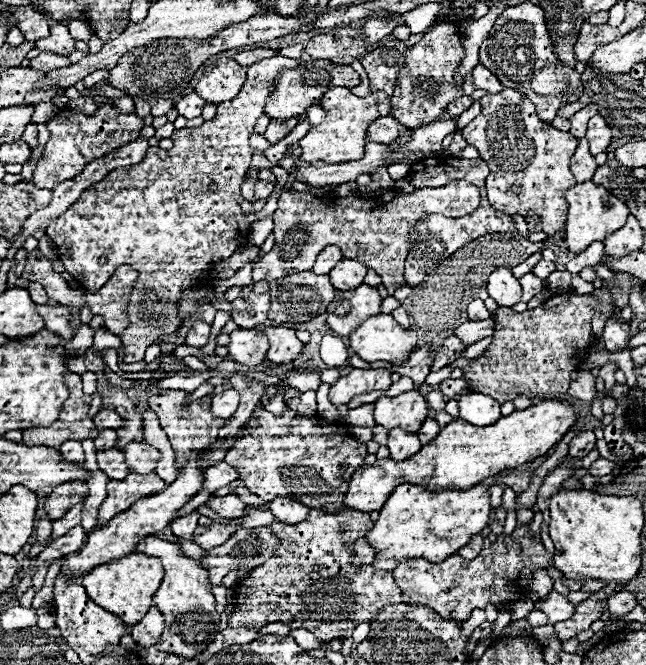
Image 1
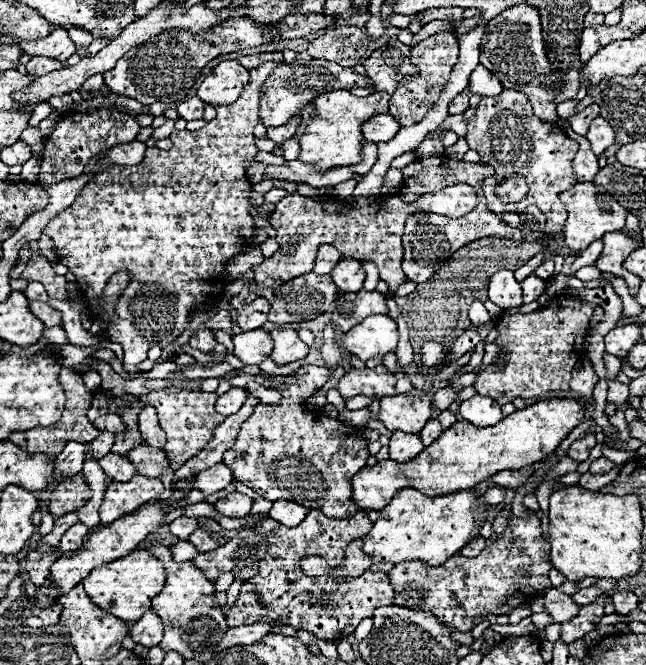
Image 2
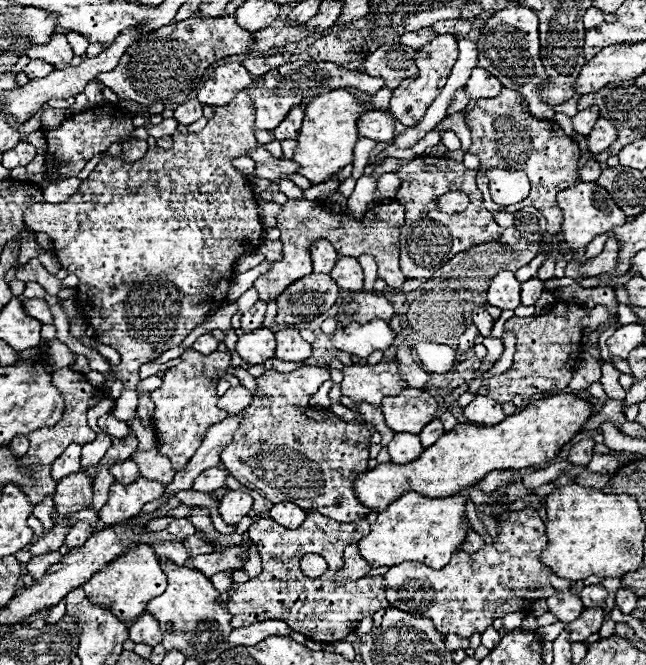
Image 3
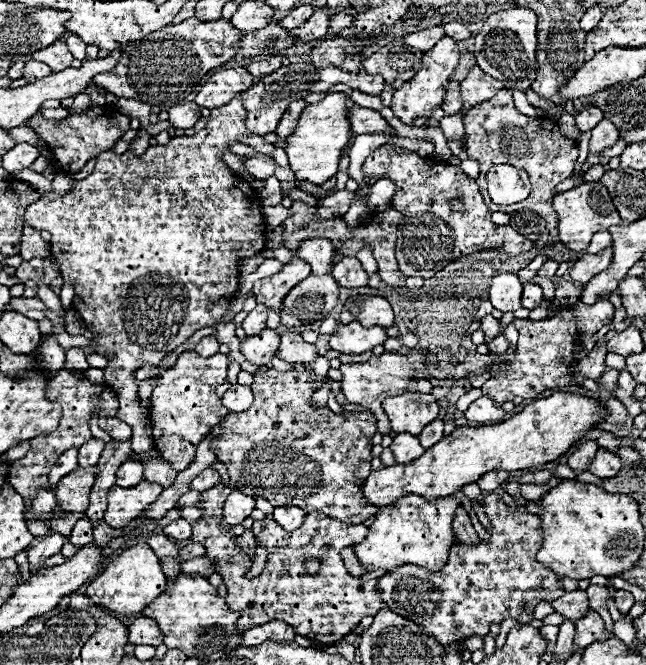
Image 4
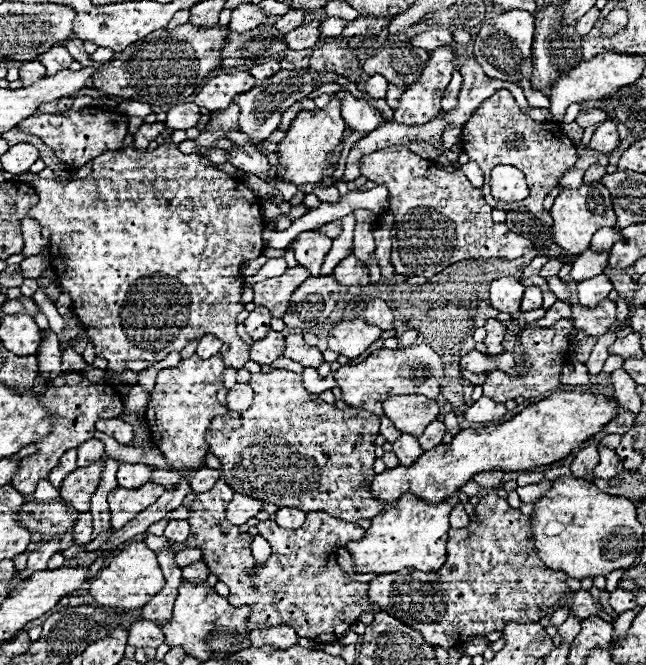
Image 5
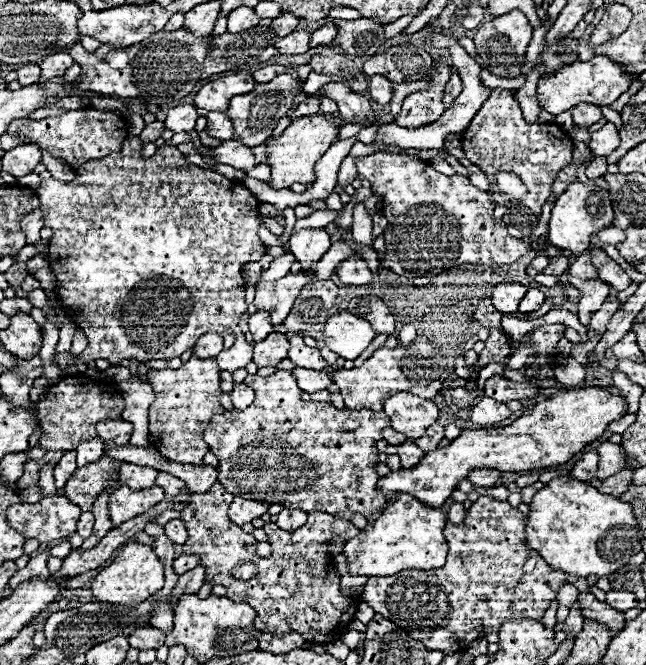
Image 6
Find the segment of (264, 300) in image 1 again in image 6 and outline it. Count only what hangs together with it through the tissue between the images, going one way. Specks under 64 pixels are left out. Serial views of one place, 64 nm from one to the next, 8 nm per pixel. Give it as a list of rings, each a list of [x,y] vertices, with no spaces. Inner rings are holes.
[[[258,310],[256,314],[250,316],[248,320],[250,326],[250,334],[254,338],[254,342],[262,342],[270,332],[272,332],[272,324],[270,324],[270,314],[264,310]]]

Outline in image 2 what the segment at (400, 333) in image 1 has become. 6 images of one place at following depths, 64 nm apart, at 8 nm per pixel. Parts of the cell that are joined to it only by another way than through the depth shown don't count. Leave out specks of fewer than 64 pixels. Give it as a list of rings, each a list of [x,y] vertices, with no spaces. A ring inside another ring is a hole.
[[[368,316],[362,324],[356,324],[352,330],[340,334],[338,344],[350,354],[356,354],[360,360],[370,360],[396,350],[398,328],[388,316]]]

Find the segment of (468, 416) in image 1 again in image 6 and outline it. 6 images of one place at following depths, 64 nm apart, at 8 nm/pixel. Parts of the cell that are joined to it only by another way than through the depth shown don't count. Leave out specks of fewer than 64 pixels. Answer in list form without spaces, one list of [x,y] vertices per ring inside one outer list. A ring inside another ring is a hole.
[[[482,398],[472,410],[470,410],[470,420],[480,426],[494,426],[512,416],[510,408],[504,402],[496,402],[492,398]]]

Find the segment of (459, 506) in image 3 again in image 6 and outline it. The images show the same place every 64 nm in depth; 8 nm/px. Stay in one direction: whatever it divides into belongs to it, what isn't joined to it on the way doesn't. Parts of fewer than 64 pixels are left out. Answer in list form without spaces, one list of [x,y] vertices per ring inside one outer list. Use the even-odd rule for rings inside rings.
[[[398,492],[386,500],[384,510],[368,516],[368,524],[358,536],[346,542],[342,548],[348,572],[352,576],[394,576],[402,570],[434,570],[446,564],[446,540],[442,530],[446,526],[446,514],[442,508],[430,508],[410,494]]]

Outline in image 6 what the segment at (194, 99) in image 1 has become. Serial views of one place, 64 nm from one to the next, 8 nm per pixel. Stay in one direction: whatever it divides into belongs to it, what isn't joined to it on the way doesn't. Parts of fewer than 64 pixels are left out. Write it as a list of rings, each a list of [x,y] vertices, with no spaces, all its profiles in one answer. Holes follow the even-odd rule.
[[[182,104],[182,106],[174,106],[168,110],[164,124],[172,132],[190,132],[190,130],[194,130],[196,118],[198,118],[196,106]]]

